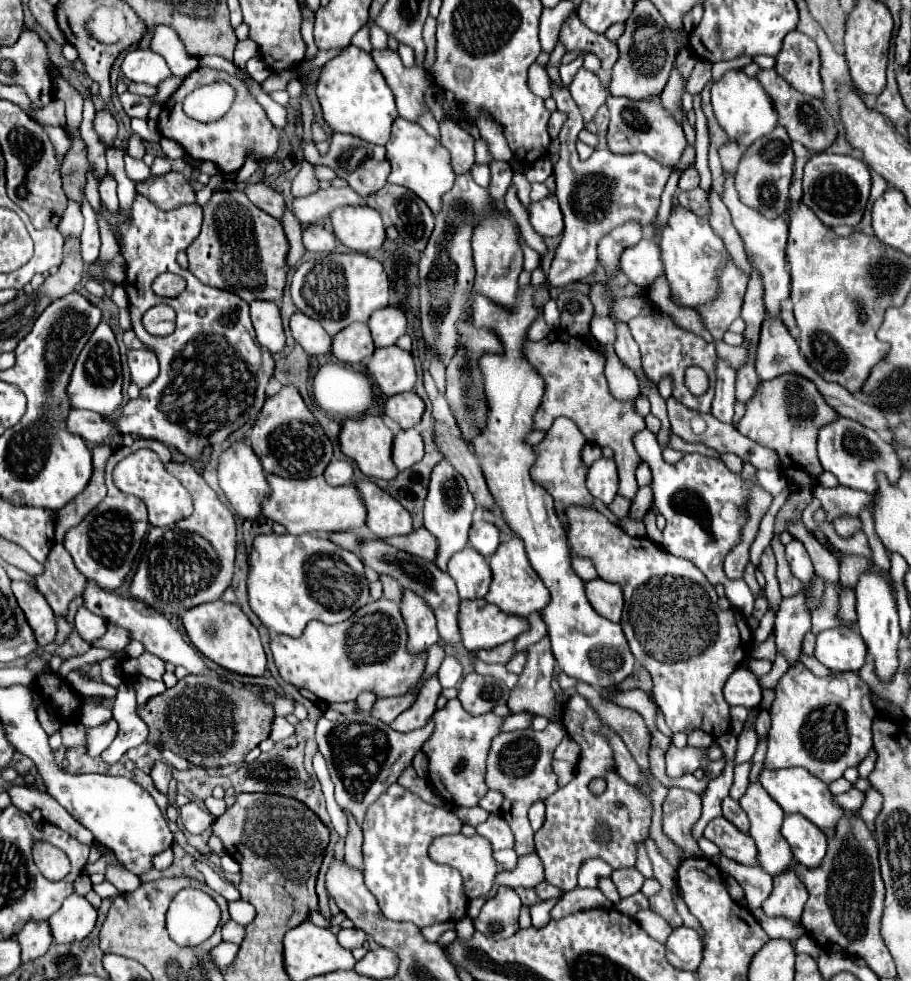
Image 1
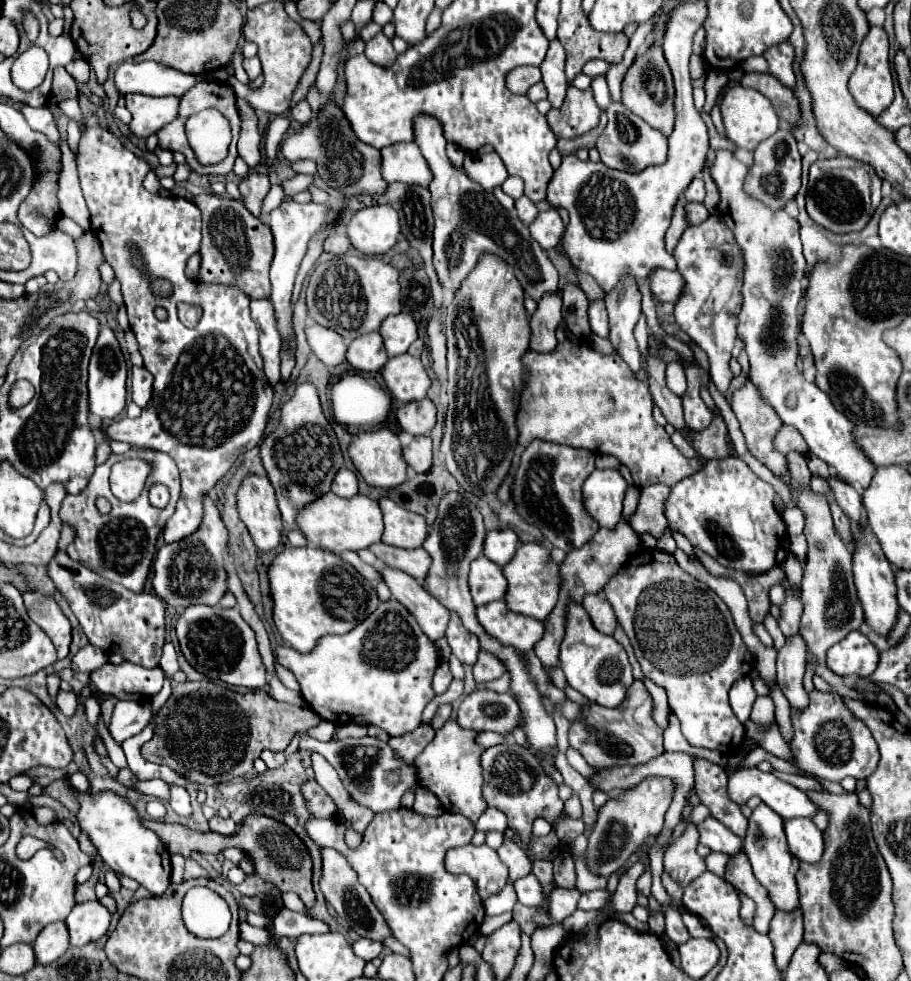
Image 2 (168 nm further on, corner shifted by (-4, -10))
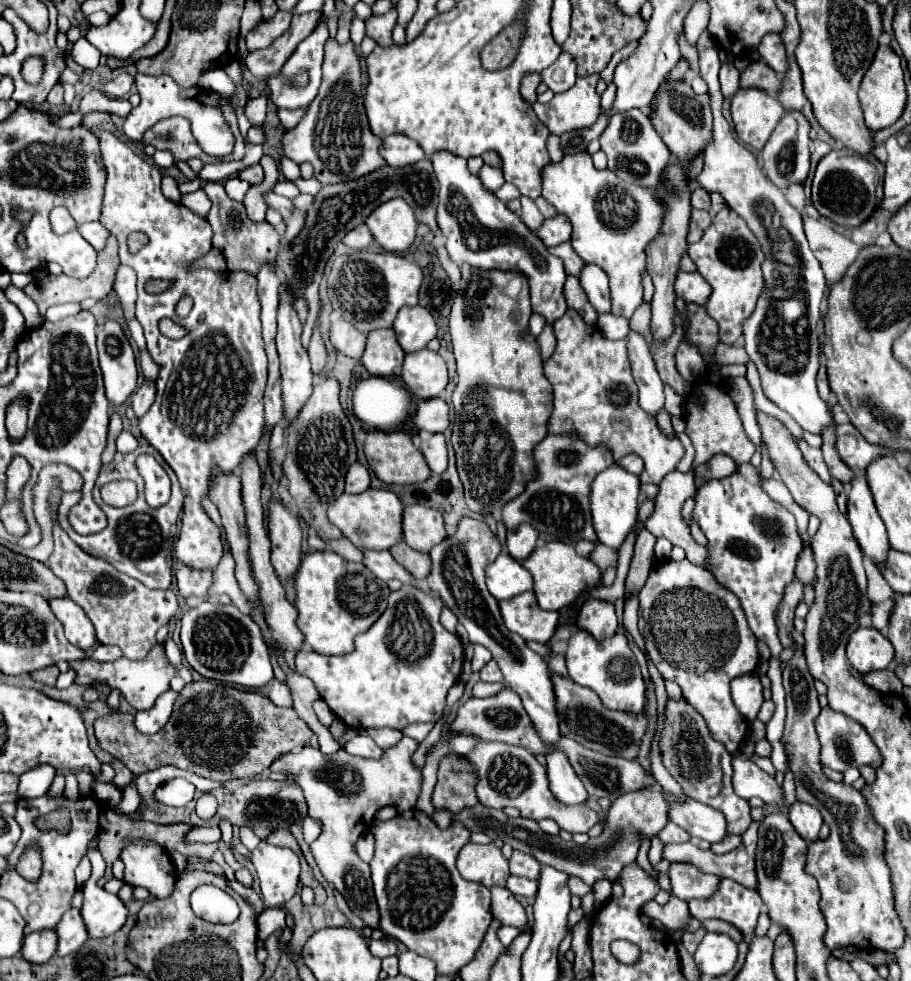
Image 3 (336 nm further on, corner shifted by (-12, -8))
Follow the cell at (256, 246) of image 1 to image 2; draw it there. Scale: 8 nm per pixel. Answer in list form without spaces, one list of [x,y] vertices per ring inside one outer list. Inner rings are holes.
[[[202,193],[194,197],[196,207],[202,211],[202,265],[198,279],[204,283],[226,283],[240,287],[250,299],[266,299],[270,295],[268,271],[274,257],[272,231],[258,217],[230,197]]]

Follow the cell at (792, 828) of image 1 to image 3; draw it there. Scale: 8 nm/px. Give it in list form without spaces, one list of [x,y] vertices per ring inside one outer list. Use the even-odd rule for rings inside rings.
[[[796,801],[790,807],[788,817],[790,817],[790,823],[794,825],[794,829],[798,831],[798,835],[802,839],[806,839],[808,843],[816,843],[820,839],[818,833],[820,833],[820,827],[822,827],[822,815],[816,807]]]

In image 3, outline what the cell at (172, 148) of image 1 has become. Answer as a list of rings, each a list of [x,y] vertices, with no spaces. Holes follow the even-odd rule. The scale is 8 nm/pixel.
[[[164,175],[162,179],[162,191],[168,199],[174,199],[174,201],[180,201],[180,191],[178,191],[178,183],[174,177],[170,175]]]

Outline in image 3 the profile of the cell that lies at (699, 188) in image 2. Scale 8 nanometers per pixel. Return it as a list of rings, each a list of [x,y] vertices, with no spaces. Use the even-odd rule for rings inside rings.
[[[700,185],[694,187],[694,191],[690,195],[690,201],[692,201],[694,209],[706,209],[706,211],[710,211],[710,193],[706,189],[702,189]]]

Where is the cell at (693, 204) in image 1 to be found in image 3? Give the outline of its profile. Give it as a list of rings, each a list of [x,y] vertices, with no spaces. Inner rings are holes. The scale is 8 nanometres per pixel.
[[[692,209],[690,215],[690,227],[688,227],[688,243],[696,243],[700,241],[702,233],[706,231],[706,227],[712,223],[712,213],[710,211],[702,211],[702,209]]]

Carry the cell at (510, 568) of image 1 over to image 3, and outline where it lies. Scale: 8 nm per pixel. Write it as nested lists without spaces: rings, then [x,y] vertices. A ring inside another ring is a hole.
[[[550,541],[542,547],[536,547],[528,559],[522,561],[524,567],[528,567],[532,579],[534,579],[534,593],[538,599],[540,609],[544,611],[558,611],[572,601],[578,599],[578,595],[586,589],[592,587],[600,581],[600,571],[598,567],[586,559],[576,555],[574,547],[562,543],[562,541]]]

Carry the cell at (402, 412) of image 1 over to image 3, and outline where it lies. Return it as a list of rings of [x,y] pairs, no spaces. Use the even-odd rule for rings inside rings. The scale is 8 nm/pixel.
[[[420,399],[416,415],[412,417],[412,423],[418,429],[430,431],[430,433],[442,433],[450,423],[450,409],[444,399]]]

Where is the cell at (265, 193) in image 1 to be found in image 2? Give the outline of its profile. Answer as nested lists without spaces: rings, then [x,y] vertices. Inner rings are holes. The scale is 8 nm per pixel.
[[[248,173],[242,181],[240,181],[240,193],[244,197],[244,205],[248,207],[248,211],[252,215],[260,215],[260,205],[262,205],[262,199],[266,197],[268,189],[270,189],[270,181],[268,181],[268,175],[264,173]]]

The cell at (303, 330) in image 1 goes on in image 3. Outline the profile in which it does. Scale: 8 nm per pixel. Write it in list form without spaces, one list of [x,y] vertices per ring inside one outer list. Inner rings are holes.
[[[334,319],[330,323],[330,343],[332,347],[352,359],[360,359],[366,347],[366,335],[360,335],[348,321]]]

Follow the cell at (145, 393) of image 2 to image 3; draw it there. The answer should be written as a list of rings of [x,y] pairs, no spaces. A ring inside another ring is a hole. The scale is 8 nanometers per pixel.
[[[144,379],[144,383],[138,387],[138,391],[132,395],[132,409],[138,417],[142,417],[150,405],[156,399],[156,383],[150,379]]]

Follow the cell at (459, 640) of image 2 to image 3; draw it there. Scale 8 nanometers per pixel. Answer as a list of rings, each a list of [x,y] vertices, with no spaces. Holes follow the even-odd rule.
[[[474,645],[474,655],[472,655],[472,671],[480,671],[488,661],[492,659],[490,651],[486,647]]]

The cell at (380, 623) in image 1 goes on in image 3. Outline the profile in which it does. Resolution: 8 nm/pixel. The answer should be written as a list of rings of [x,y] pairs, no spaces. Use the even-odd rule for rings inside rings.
[[[402,585],[402,589],[390,593],[388,607],[380,615],[380,619],[366,633],[360,633],[354,639],[356,647],[352,653],[326,657],[314,651],[300,649],[296,653],[296,671],[314,681],[320,697],[348,727],[390,727],[402,731],[412,723],[436,723],[442,717],[448,689],[460,677],[460,639],[454,633],[444,631],[444,627],[440,625],[442,605],[444,603],[440,597],[416,587]]]

